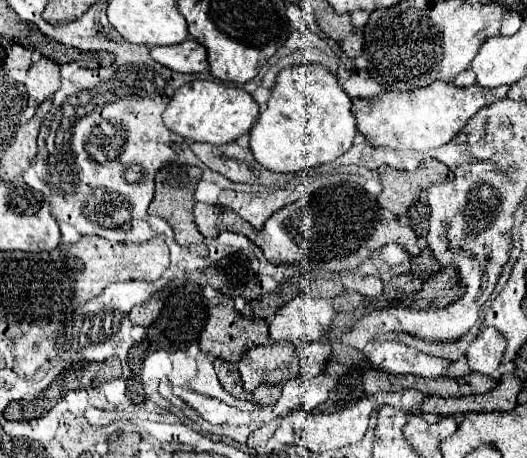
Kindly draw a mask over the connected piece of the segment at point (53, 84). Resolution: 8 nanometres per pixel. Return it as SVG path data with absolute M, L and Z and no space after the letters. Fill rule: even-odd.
M41 57L37 63L33 63L27 71L25 87L29 95L29 103L37 107L41 101L49 99L61 85L61 75L59 75L59 65L53 63L51 59Z

